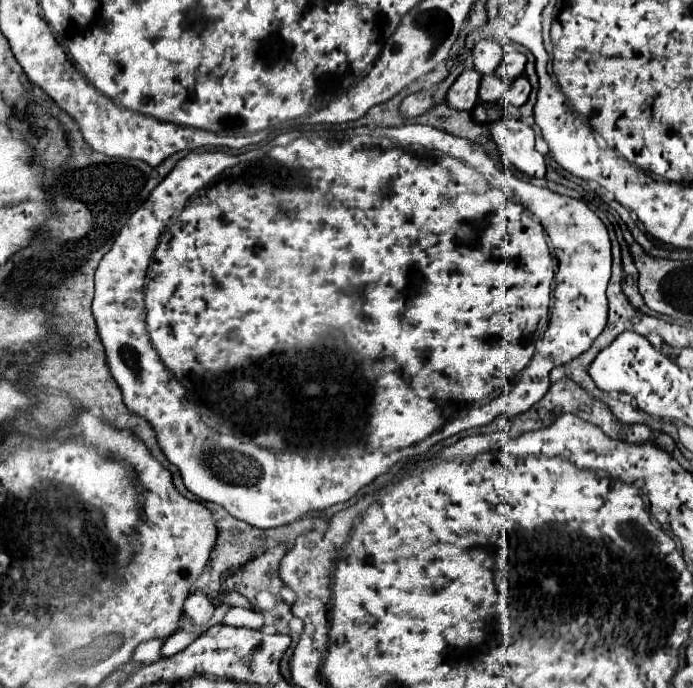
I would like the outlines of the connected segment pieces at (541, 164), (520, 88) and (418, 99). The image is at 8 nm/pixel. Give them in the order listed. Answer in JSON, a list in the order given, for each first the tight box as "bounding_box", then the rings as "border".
[{"bounding_box":[491,117,545,177],"border":[[[501,117],[493,123],[491,135],[507,163],[529,177],[545,177],[545,159],[535,149],[535,133],[519,117]]]},{"bounding_box":[505,75,531,107],"border":[[[521,75],[519,79],[515,79],[515,83],[511,83],[505,91],[505,103],[513,105],[513,107],[521,107],[523,103],[527,103],[529,99],[529,93],[531,93],[531,85],[527,81],[525,75]]]},{"bounding_box":[399,91,433,119],"border":[[[419,91],[419,93],[413,93],[413,95],[407,95],[401,105],[399,105],[399,113],[405,117],[405,119],[411,119],[411,117],[419,117],[423,115],[427,109],[433,107],[433,99],[427,91]]]}]

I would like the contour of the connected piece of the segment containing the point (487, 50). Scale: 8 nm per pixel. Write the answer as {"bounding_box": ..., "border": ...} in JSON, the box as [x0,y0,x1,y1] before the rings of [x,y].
{"bounding_box":[473,39,503,75],"border":[[[491,39],[479,41],[473,47],[473,65],[475,65],[475,71],[479,71],[481,75],[495,73],[501,59],[503,59],[503,47]]]}

